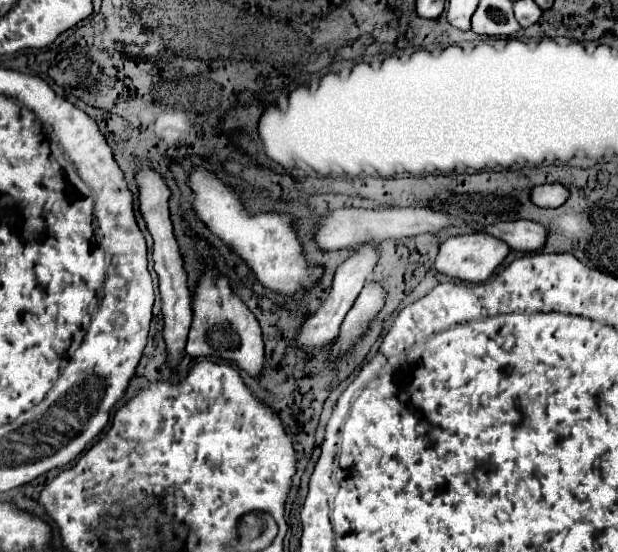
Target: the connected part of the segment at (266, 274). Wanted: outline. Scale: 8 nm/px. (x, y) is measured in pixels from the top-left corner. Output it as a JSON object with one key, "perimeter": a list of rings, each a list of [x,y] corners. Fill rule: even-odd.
{"perimeter":[[[196,167],[188,175],[188,187],[192,191],[190,205],[198,221],[202,221],[212,235],[216,235],[222,243],[226,243],[232,249],[232,253],[236,253],[250,267],[250,271],[266,289],[276,291],[286,301],[294,299],[298,291],[308,291],[314,285],[318,285],[324,269],[320,265],[306,263],[302,241],[298,239],[298,233],[296,233],[294,217],[288,213],[274,213],[274,211],[258,213],[258,217],[254,217],[246,209],[246,203],[242,201],[238,191],[228,183],[218,187],[220,181],[222,179],[214,175],[212,169],[206,169],[206,167]],[[290,253],[292,253],[292,259],[290,259]]]}

